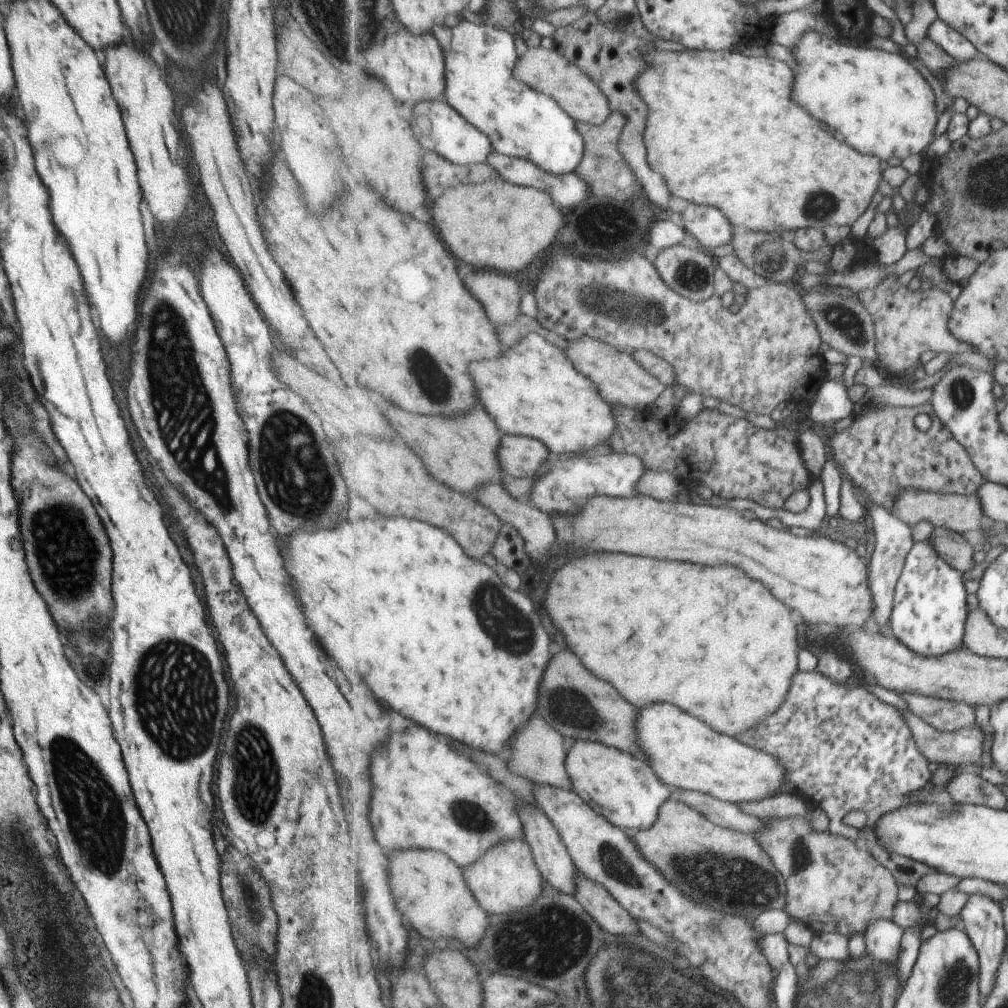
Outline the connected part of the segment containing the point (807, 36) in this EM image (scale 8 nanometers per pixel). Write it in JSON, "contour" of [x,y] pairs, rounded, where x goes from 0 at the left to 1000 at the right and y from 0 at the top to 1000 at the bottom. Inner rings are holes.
{"contour":[[[816,26],[803,29],[797,34],[795,40],[783,49],[789,58],[788,63],[785,63],[791,65],[791,89],[787,91],[787,93],[789,93],[789,95],[787,95],[787,101],[789,101],[791,105],[795,105],[797,109],[803,109],[803,111],[807,113],[807,117],[811,117],[811,119],[818,121],[820,125],[824,125],[824,129],[836,131],[836,133],[838,133],[838,139],[840,139],[848,149],[854,149],[858,154],[872,156],[873,159],[878,162],[879,159],[884,159],[884,157],[897,158],[902,157],[904,153],[906,153],[906,155],[910,155],[910,153],[914,154],[920,145],[926,141],[926,137],[928,137],[928,127],[930,127],[930,119],[932,119],[932,115],[930,115],[930,103],[928,103],[928,91],[926,91],[924,83],[914,75],[914,71],[912,71],[896,54],[879,52],[878,50],[870,48],[848,46],[844,45],[844,43],[835,43],[832,40],[828,40],[828,37],[823,38],[820,36]]]}

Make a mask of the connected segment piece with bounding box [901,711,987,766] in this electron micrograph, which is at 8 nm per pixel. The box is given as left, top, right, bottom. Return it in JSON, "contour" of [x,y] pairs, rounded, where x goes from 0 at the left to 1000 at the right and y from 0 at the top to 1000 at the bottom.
{"contour":[[[904,705],[894,708],[901,714],[912,744],[931,760],[965,758],[973,756],[975,741],[979,738],[976,726],[970,720],[945,726],[933,725]]]}

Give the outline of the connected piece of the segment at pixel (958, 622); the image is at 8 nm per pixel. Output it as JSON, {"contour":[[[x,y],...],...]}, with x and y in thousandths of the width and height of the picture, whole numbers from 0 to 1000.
{"contour":[[[924,536],[906,541],[889,581],[883,619],[888,633],[918,652],[935,652],[957,643],[957,617],[961,611],[955,568],[945,563],[925,542]]]}

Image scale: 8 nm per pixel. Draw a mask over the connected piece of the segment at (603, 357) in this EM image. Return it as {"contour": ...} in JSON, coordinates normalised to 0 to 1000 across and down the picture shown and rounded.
{"contour":[[[578,334],[564,338],[561,347],[569,363],[576,371],[582,372],[605,401],[616,400],[623,404],[632,404],[636,409],[644,404],[656,391],[659,381],[654,379],[643,367],[640,367],[623,349],[612,347],[595,336]]]}

